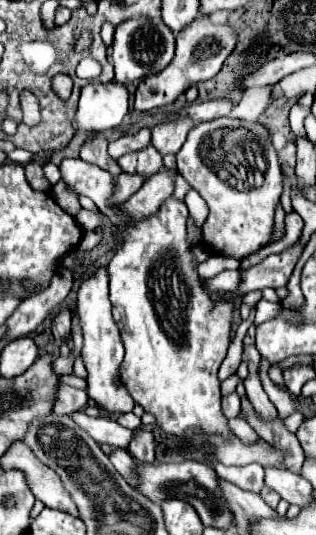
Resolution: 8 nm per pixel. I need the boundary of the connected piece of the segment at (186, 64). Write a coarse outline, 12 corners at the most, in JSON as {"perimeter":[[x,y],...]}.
{"perimeter":[[208,17],[176,37],[166,69],[140,81],[134,109],[170,105],[212,79],[236,45]]}

